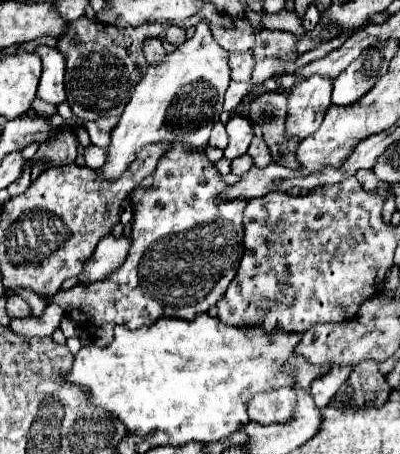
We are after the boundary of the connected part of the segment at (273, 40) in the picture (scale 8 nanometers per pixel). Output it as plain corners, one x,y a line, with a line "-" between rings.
262,30
256,34
256,44
252,48
254,60
260,62
260,56
274,56
274,58
286,58
290,50
294,50
294,34
292,32
280,32
280,30

